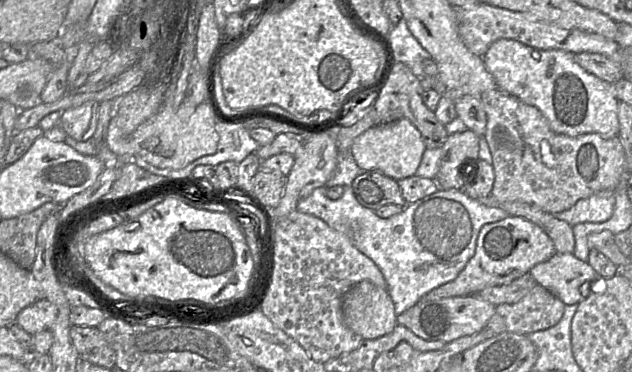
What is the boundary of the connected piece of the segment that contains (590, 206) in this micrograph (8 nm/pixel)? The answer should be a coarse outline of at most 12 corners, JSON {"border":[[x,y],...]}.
{"border":[[615,191],[580,199],[553,215],[571,226],[611,218]]}

